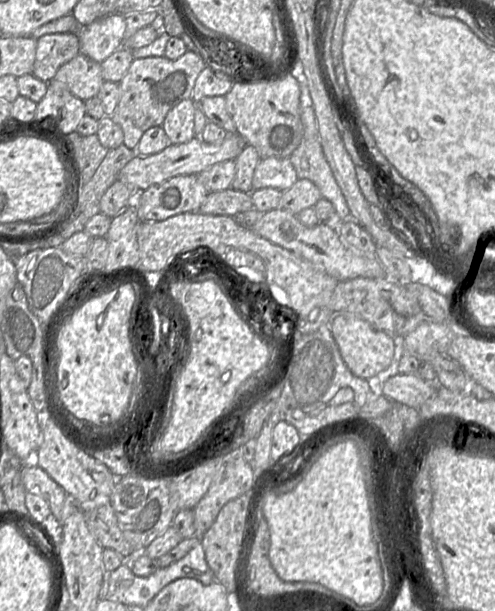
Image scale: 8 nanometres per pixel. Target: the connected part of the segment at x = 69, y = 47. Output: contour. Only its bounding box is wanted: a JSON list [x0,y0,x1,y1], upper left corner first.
[32,32,80,82]

